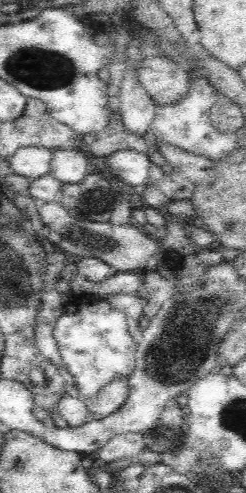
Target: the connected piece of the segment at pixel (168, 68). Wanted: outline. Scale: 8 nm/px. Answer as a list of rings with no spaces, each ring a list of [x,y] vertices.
[[[168,56],[145,58],[137,76],[157,107],[179,102],[190,89],[187,68]]]

